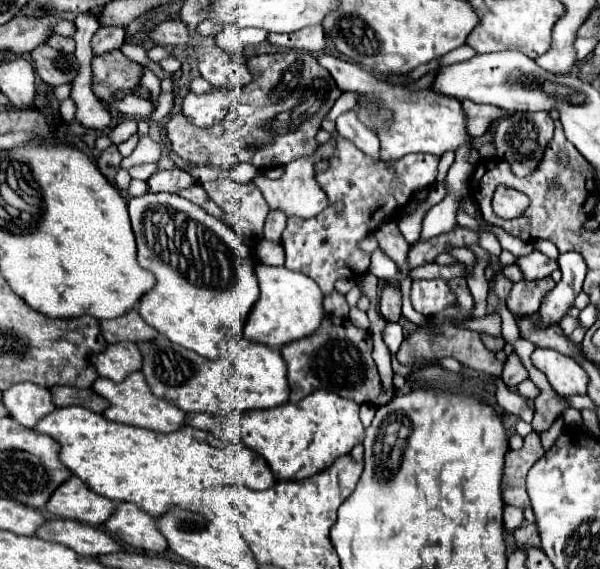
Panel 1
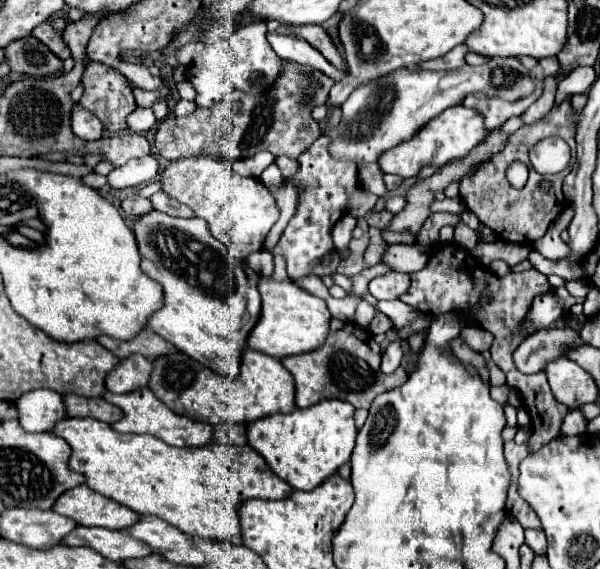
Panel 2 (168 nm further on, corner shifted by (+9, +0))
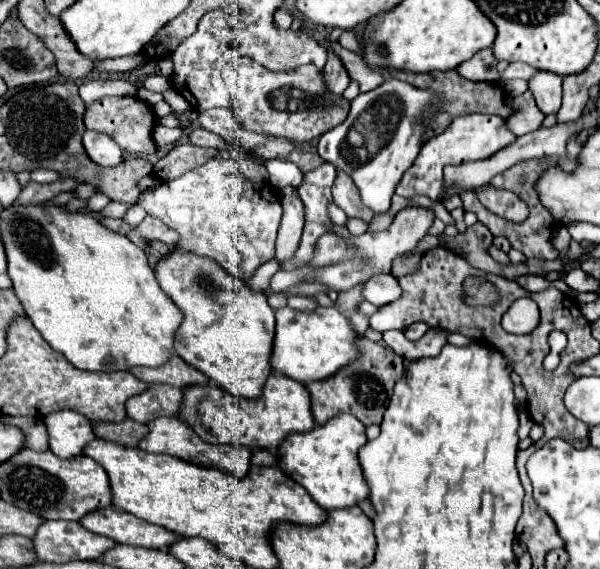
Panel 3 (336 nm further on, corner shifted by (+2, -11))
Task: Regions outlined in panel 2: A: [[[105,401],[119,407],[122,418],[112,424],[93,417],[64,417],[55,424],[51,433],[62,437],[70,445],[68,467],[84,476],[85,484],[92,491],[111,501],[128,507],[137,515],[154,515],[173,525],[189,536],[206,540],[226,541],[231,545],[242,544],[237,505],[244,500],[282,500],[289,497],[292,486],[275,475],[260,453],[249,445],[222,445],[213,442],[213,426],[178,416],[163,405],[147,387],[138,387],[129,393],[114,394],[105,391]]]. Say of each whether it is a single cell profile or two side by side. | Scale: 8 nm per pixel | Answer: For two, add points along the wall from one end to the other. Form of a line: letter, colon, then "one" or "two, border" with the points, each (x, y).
A: two, border (111, 424), (117, 432), (152, 434), (175, 446), (202, 446), (213, 442)

